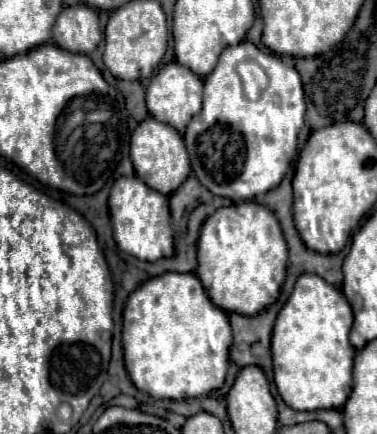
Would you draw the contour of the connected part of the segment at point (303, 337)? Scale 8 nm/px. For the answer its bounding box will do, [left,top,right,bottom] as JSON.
[273,274,355,410]

